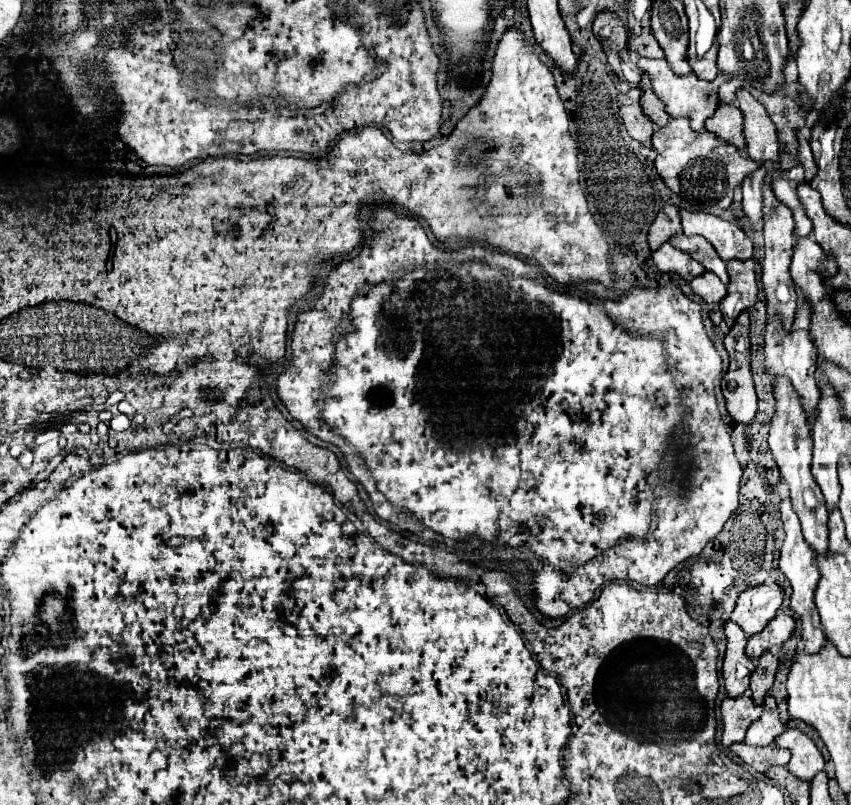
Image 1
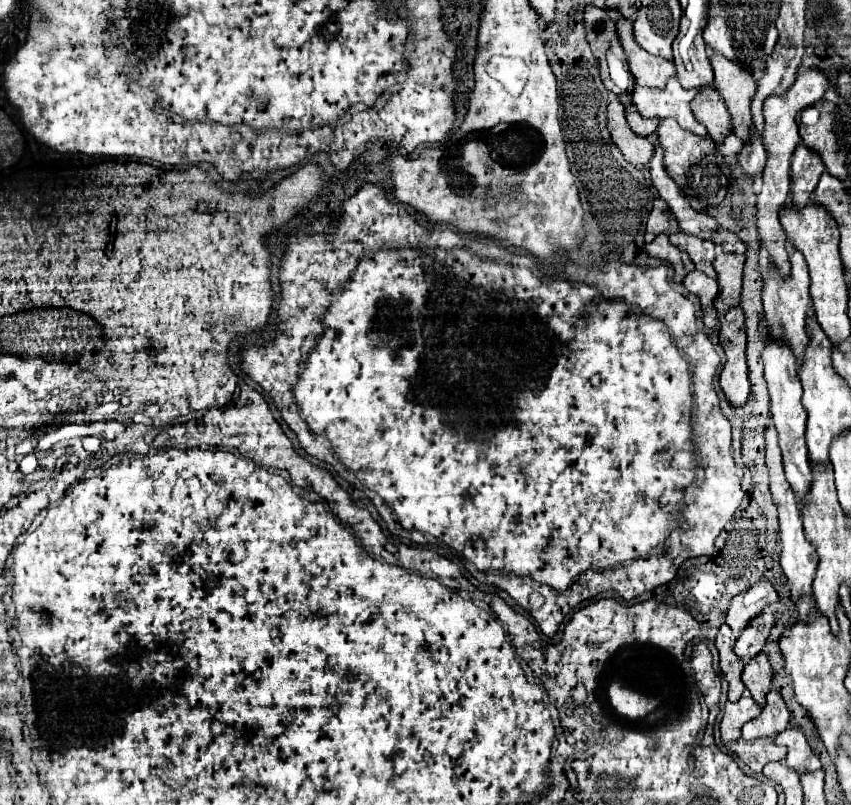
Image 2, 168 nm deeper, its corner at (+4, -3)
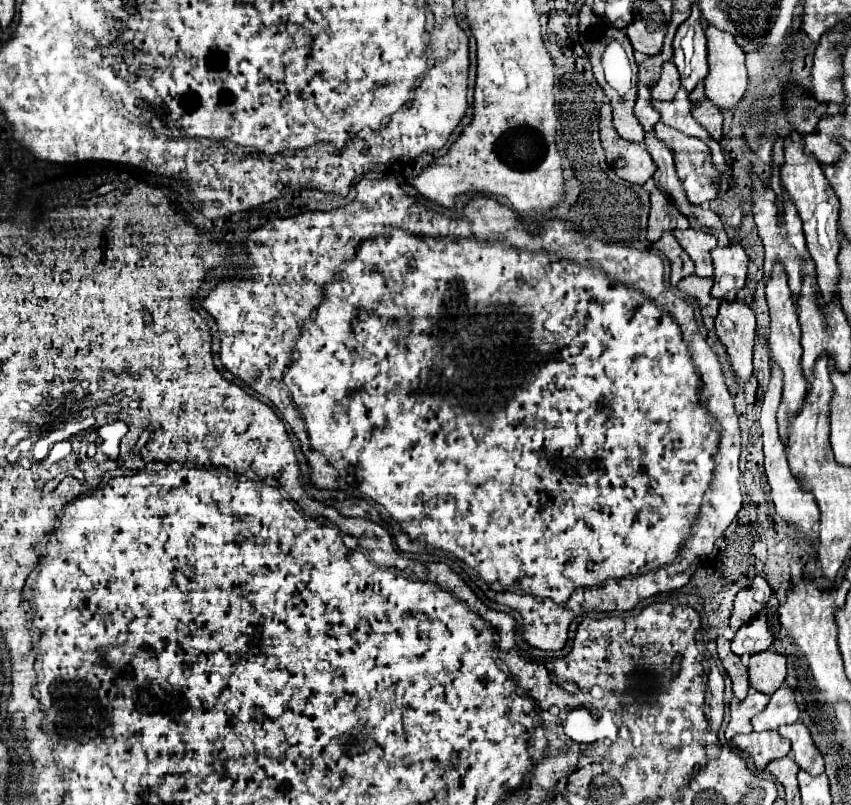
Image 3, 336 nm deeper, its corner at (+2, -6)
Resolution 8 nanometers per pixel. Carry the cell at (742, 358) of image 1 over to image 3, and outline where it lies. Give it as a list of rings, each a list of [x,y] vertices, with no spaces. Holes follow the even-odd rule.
[[[722,302],[715,320],[720,342],[726,346],[732,368],[738,378],[750,378],[752,374],[752,348],[756,340],[756,316],[748,304]]]

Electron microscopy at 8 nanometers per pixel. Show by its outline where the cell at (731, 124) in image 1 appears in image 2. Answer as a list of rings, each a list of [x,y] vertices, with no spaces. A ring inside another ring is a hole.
[[[712,87],[702,89],[702,93],[692,103],[692,111],[696,119],[708,129],[708,135],[716,145],[722,145],[724,139],[732,133],[732,123],[726,103],[718,95],[718,91],[712,91]]]

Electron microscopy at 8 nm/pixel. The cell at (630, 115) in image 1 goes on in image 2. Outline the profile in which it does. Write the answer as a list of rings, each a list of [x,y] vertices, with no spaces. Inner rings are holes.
[[[618,99],[608,103],[608,129],[612,133],[614,143],[624,153],[626,161],[630,161],[632,165],[646,165],[652,159],[654,145],[648,141],[648,137],[636,135],[630,129],[626,121],[624,105]]]

